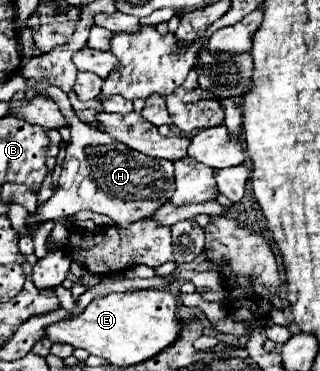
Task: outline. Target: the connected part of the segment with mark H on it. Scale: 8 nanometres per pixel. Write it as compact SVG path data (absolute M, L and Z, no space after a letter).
M28 79L26 89L34 89L36 95L50 97L62 109L62 113L66 113L66 121L70 121L72 133L72 143L66 145L66 157L62 161L60 187L42 207L38 207L38 211L32 217L38 217L38 221L44 223L88 209L94 213L108 215L120 227L128 227L138 219L150 217L166 201L172 199L176 191L172 161L146 157L144 153L138 153L128 145L114 141L108 133L84 125L80 119L76 119L68 95L46 81Z

